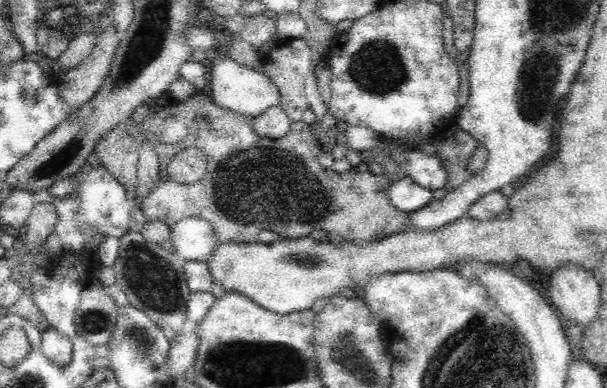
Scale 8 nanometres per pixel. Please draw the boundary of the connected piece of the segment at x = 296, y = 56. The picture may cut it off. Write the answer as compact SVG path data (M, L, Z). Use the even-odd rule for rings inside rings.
M295 38L289 39L288 44L276 44L262 59L263 73L278 87L280 93L279 105L291 122L301 120L303 114L311 108L304 92L304 80L307 72L314 66L312 55L313 52L308 41Z

